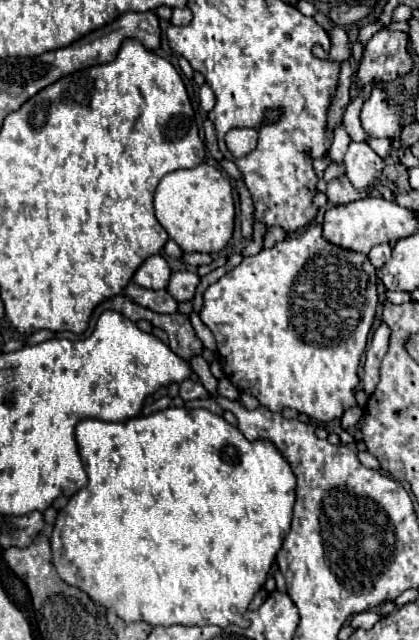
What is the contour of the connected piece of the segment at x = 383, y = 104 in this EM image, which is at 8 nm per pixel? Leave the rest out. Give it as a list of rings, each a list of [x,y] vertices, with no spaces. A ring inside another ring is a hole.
[[[373,88],[361,110],[361,124],[367,138],[395,138],[403,128],[401,110],[389,102],[383,88]]]

